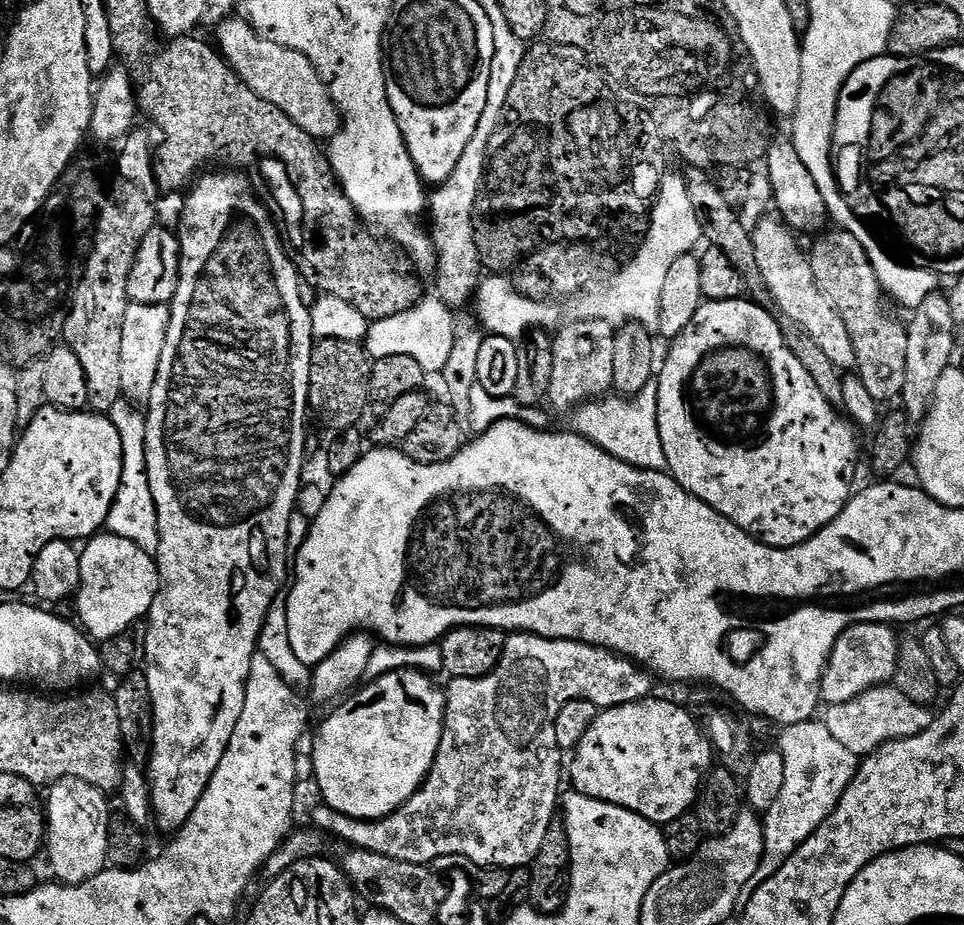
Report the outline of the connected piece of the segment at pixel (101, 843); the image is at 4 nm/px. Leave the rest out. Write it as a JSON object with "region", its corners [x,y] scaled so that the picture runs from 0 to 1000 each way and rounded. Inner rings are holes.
{"region":[[[81,841],[60,843],[49,853],[48,925],[54,933],[54,943],[66,958],[88,956],[107,943],[112,934],[112,875],[113,862],[103,856],[93,845]]]}

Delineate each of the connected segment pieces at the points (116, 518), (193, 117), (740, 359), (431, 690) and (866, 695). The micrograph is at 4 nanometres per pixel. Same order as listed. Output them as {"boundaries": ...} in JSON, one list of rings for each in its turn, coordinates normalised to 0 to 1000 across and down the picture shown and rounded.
{"boundaries":[[[[126,430],[118,435],[114,453],[122,467],[122,474],[127,474],[127,521],[122,525],[120,542],[112,557],[111,574],[118,579],[126,579],[135,586],[139,586],[147,595],[161,598],[164,595],[166,578],[164,577],[164,560],[160,538],[156,534],[156,521],[151,508],[151,450],[145,445],[140,436]]],[[[175,42],[174,49],[155,67],[149,92],[143,95],[144,120],[158,129],[159,136],[170,150],[167,156],[165,152],[160,164],[163,200],[169,206],[171,203],[174,208],[183,208],[186,203],[194,204],[209,184],[220,178],[255,183],[256,189],[268,196],[273,219],[288,230],[288,242],[297,252],[298,267],[311,268],[305,272],[305,284],[312,304],[318,310],[321,307],[321,312],[333,311],[333,317],[363,326],[383,348],[405,344],[432,329],[430,305],[407,290],[401,275],[390,265],[388,256],[373,251],[376,242],[369,232],[369,224],[357,212],[337,161],[325,147],[317,145],[313,136],[301,132],[288,115],[280,115],[280,110],[268,106],[268,102],[256,95],[217,44],[216,49],[212,43],[199,42]]],[[[779,323],[735,324],[727,328],[720,348],[707,357],[707,361],[696,369],[693,386],[688,386],[683,398],[683,410],[679,412],[680,434],[683,435],[683,465],[687,469],[687,486],[691,486],[692,509],[701,518],[711,532],[732,543],[745,556],[757,560],[770,573],[781,576],[785,584],[798,588],[801,592],[823,592],[834,588],[844,576],[851,575],[871,552],[880,546],[885,535],[884,518],[888,515],[888,496],[892,493],[892,480],[888,477],[889,464],[844,417],[844,409],[836,404],[836,396],[820,383],[813,369],[813,357],[810,347],[797,338],[796,332]]],[[[412,721],[411,726],[399,725],[390,735],[383,735],[372,746],[366,747],[358,761],[350,760],[344,771],[332,783],[332,788],[328,791],[328,801],[324,804],[324,835],[328,838],[328,848],[332,851],[332,856],[336,859],[335,868],[348,878],[354,878],[356,882],[362,882],[368,886],[397,886],[407,878],[412,878],[423,864],[429,859],[440,848],[444,835],[448,831],[448,825],[452,823],[454,806],[459,802],[459,789],[461,788],[461,769],[465,754],[462,745],[456,744],[448,736],[449,732],[445,728],[435,722]]],[[[927,742],[904,744],[894,750],[890,750],[888,755],[880,759],[858,762],[857,769],[859,771],[853,774],[854,783],[859,786],[861,794],[865,794],[865,799],[868,802],[873,802],[873,806],[878,806],[878,811],[882,811],[889,819],[899,817],[901,813],[909,812],[909,810],[921,804],[924,800],[944,798],[948,794],[961,789],[966,785],[969,777],[969,770],[967,770],[966,764],[949,761],[944,755],[940,755],[940,750],[936,750]]]]}

